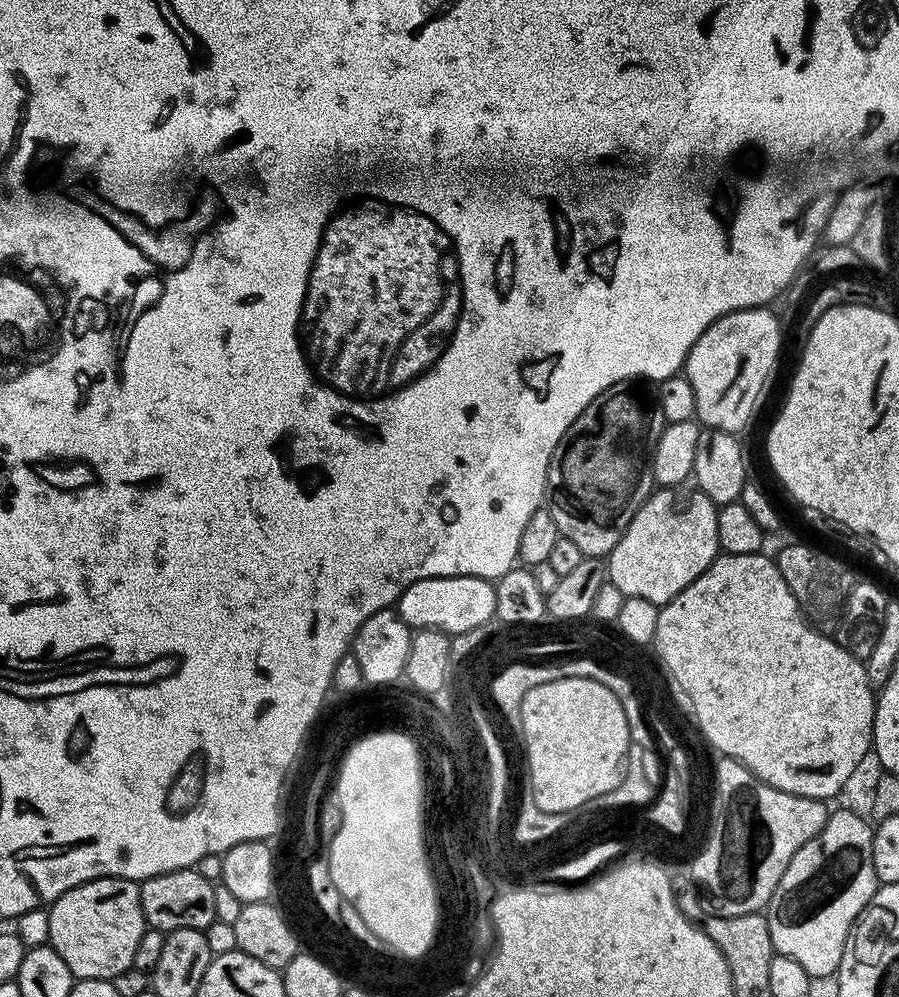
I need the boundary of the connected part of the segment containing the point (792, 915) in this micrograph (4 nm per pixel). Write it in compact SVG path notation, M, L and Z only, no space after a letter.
M848 808L841 812L833 811L821 832L810 838L810 842L806 842L806 846L802 846L802 850L798 850L794 858L790 858L786 874L782 874L774 894L768 899L766 915L773 949L779 955L794 958L794 962L799 962L808 976L835 976L840 971L846 938L858 914L862 914L862 910L876 893L878 881L872 857L873 831L873 825L868 825L858 813L851 812Z

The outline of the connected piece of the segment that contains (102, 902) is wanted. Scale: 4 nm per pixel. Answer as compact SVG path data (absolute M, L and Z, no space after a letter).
M103 876L97 880L87 880L85 884L66 890L52 901L47 909L49 916L48 944L59 954L62 962L70 966L76 980L113 980L122 974L134 962L134 950L138 950L138 941L145 930L140 884L121 876Z

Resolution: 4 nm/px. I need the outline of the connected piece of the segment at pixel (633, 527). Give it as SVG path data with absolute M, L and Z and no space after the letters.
M664 486L659 490L653 491L652 495L648 497L648 501L634 514L630 526L626 526L626 530L622 534L618 546L614 546L614 550L608 553L606 557L607 579L611 581L624 596L646 598L646 602L654 602L657 606L669 604L675 596L682 594L682 590L686 590L686 586L690 586L690 582L694 582L698 579L698 577L716 560L720 552L720 543L718 542L718 518L716 517L717 505L713 504L710 498L706 498L698 490L691 490L692 492L680 491L684 490L677 490L672 486Z

